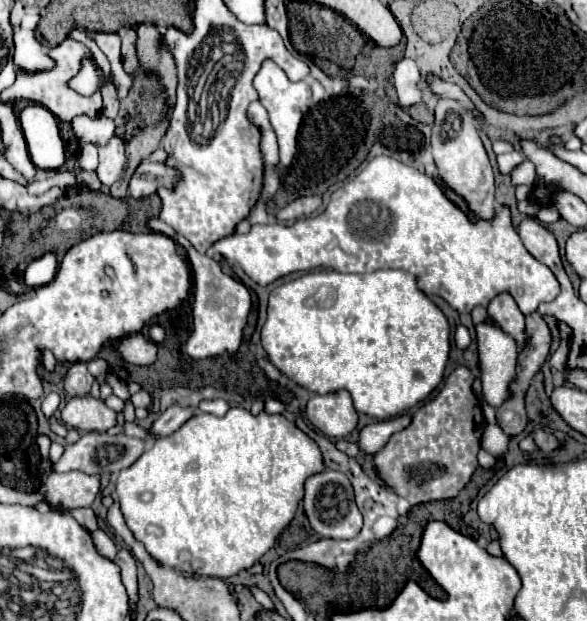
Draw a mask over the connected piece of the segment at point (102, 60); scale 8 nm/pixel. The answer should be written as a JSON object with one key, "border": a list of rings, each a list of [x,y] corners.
{"border":[[[91,41],[91,45],[86,46],[91,50],[99,65],[101,65],[105,77],[109,77],[109,75],[111,75],[111,67],[105,54],[99,49],[99,47],[97,47],[97,45],[95,45],[95,43],[93,43],[93,41]]]}

